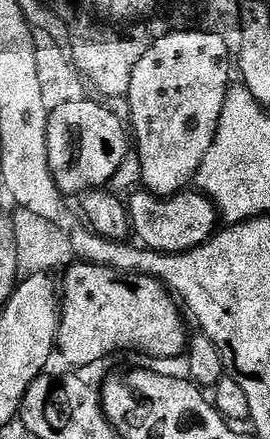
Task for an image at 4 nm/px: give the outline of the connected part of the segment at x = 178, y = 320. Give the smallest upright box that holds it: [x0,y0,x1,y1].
[56,260,190,366]

